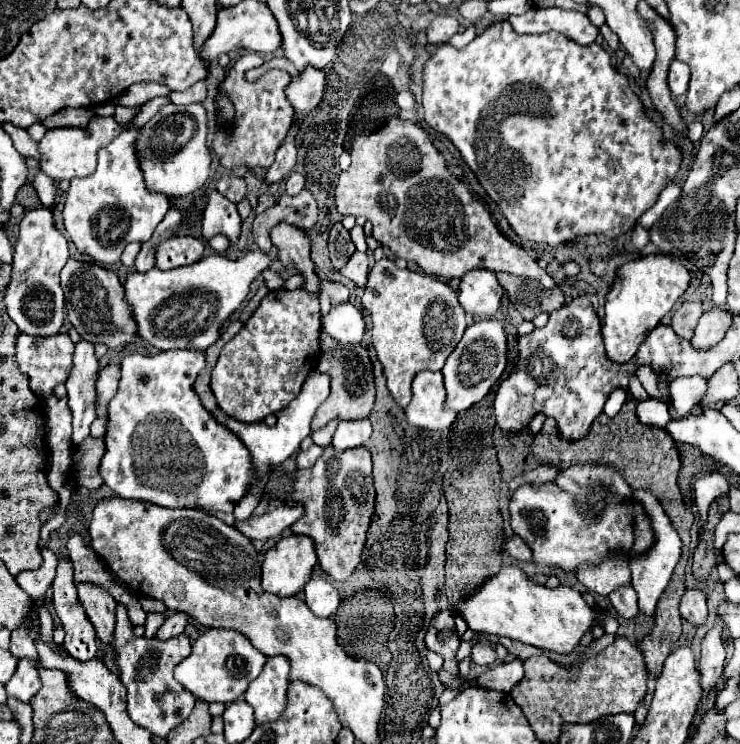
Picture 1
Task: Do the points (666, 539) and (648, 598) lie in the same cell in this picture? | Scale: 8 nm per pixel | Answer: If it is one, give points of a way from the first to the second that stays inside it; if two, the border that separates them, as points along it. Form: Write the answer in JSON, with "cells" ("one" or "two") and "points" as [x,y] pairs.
{"cells":"one","points":[[655,568]]}

